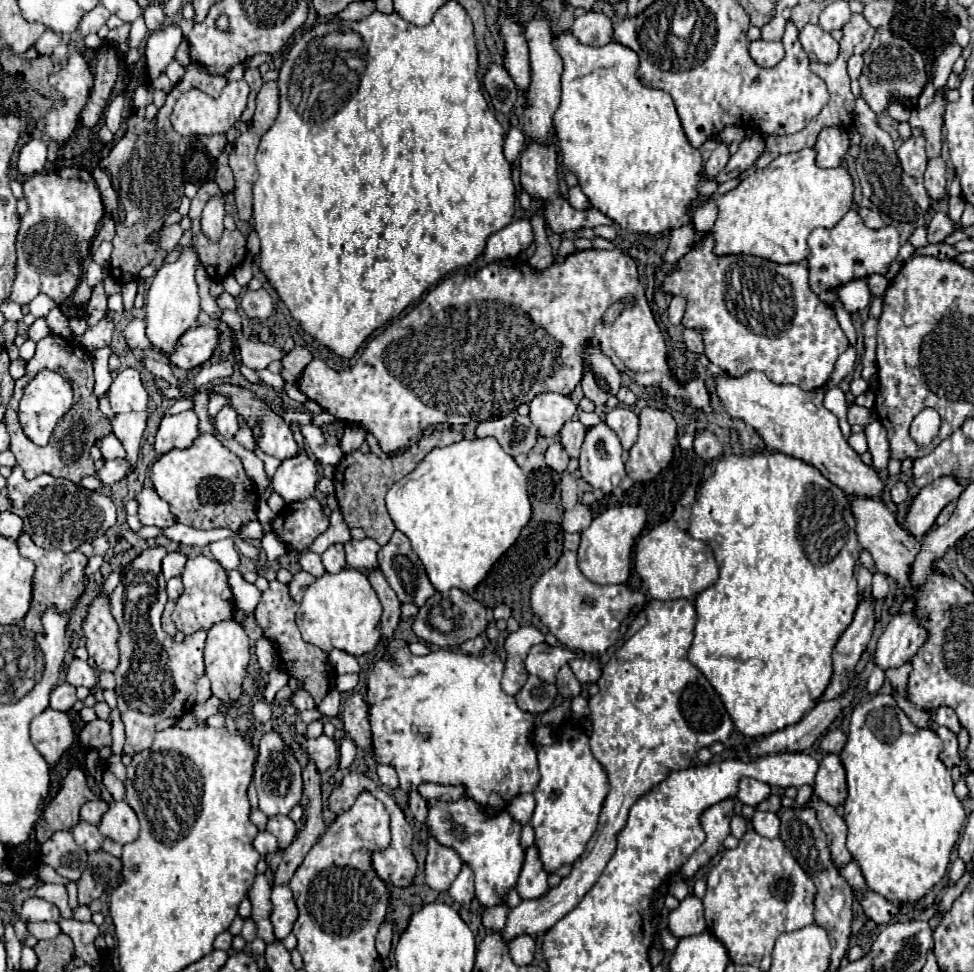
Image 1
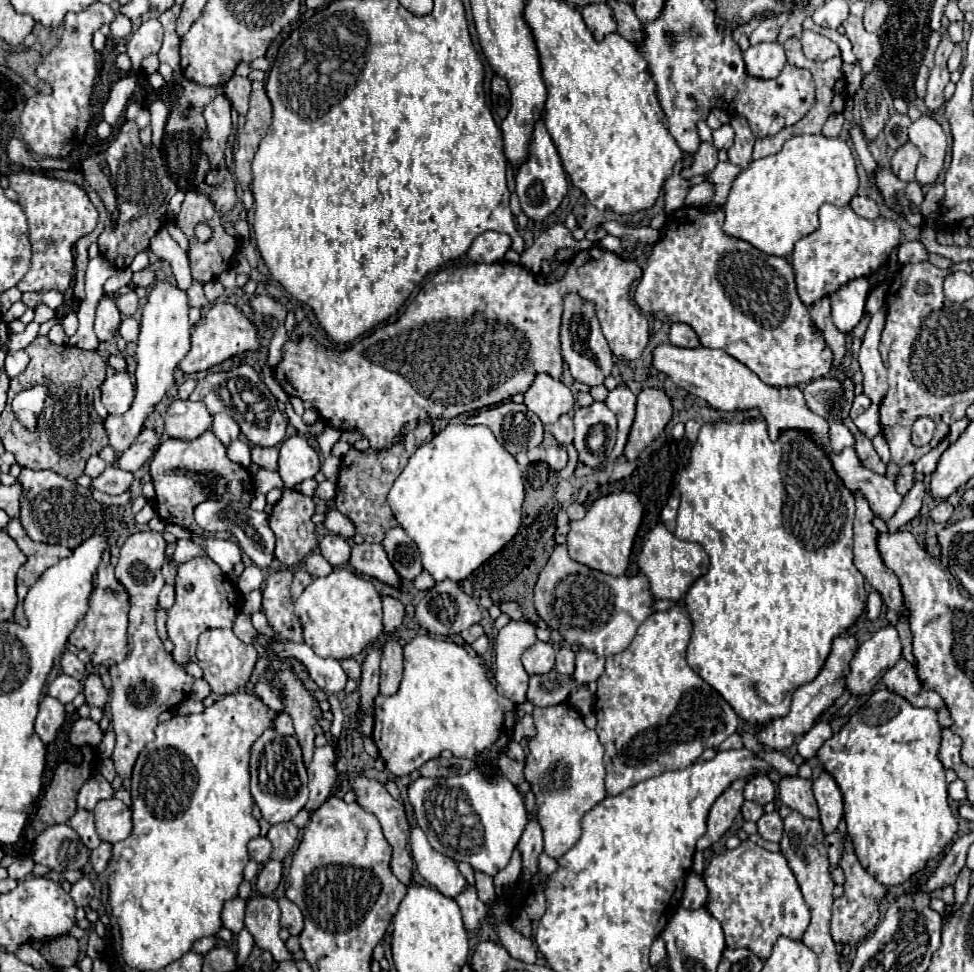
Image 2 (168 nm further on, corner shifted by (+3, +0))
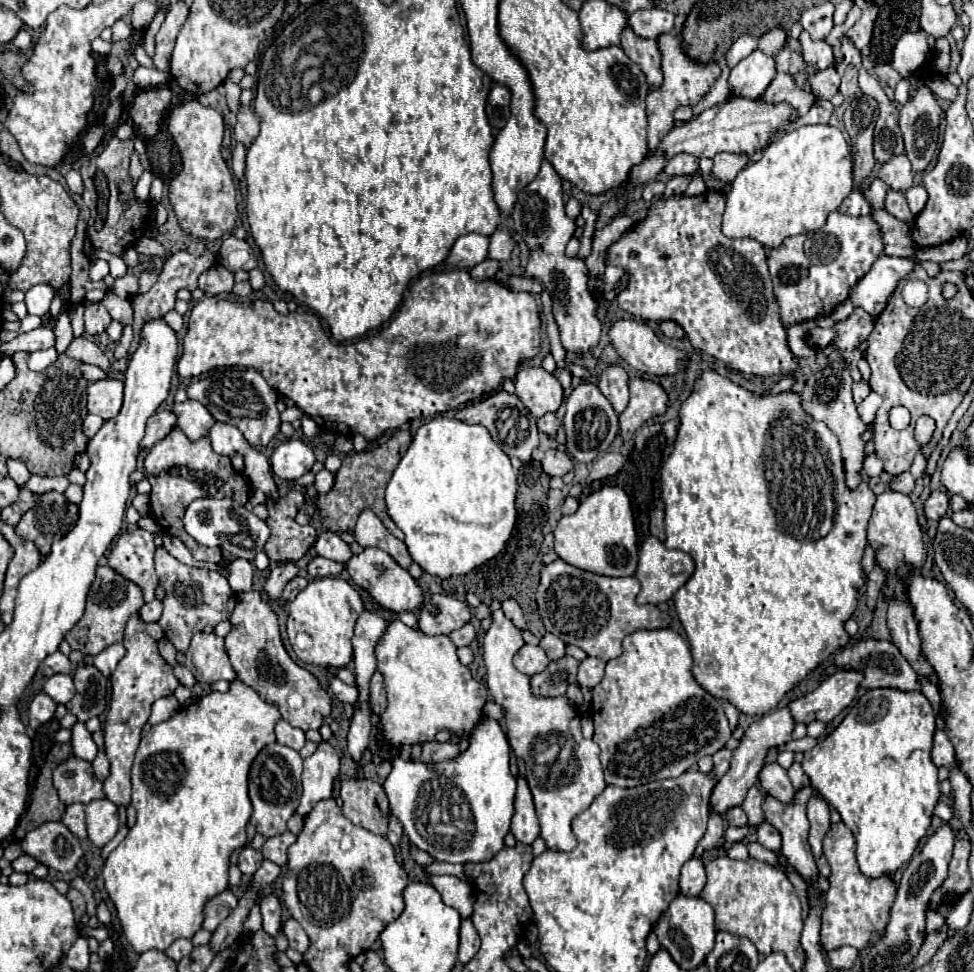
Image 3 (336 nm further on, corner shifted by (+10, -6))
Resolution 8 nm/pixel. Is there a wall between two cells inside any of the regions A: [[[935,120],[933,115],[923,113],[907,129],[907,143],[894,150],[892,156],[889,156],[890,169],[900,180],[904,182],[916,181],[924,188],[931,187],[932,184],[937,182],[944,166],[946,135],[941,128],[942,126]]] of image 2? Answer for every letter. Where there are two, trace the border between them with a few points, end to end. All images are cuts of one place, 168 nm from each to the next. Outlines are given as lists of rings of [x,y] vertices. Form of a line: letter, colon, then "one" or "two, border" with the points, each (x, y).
A: two, border (908, 141), (912, 141), (920, 152), (920, 158), (915, 168), (915, 180)

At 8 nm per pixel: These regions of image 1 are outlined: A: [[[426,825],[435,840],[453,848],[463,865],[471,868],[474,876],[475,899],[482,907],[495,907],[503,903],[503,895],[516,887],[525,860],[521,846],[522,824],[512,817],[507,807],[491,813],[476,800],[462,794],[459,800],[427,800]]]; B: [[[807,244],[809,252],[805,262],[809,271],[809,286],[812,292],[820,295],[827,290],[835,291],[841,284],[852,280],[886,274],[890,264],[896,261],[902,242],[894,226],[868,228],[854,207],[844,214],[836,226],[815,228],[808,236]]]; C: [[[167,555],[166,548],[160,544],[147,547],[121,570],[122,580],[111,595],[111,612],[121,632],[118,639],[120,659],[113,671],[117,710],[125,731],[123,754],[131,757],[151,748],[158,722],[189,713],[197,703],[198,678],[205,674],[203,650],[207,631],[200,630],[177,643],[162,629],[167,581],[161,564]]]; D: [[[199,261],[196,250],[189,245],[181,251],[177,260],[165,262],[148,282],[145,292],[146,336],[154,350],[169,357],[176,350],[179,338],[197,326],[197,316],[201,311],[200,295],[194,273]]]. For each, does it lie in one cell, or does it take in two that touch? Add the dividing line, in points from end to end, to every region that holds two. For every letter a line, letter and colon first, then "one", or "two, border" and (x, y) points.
A: one
B: one
C: one
D: one

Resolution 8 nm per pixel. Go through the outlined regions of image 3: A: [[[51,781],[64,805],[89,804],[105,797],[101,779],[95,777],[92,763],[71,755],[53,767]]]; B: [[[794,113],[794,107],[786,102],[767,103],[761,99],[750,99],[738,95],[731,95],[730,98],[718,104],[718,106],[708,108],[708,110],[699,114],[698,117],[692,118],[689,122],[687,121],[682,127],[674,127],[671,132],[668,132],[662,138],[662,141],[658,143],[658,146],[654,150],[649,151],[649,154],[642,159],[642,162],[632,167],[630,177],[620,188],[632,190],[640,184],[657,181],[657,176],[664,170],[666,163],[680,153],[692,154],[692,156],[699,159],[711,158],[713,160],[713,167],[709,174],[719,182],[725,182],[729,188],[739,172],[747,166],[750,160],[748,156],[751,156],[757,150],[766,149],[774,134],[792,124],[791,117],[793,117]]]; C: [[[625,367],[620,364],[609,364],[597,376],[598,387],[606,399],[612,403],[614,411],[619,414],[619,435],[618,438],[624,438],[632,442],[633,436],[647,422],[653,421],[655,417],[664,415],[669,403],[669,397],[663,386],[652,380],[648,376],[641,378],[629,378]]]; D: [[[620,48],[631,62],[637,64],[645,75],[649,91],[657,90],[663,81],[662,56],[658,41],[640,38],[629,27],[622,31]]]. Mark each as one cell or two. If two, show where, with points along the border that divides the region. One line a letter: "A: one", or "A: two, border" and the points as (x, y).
A: one
B: two, border (747, 156), (744, 153), (720, 151), (711, 158)
C: two, border (629, 378), (628, 400), (625, 408), (619, 415)
D: one

